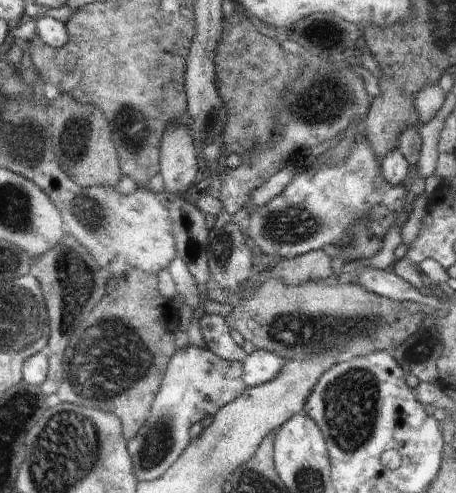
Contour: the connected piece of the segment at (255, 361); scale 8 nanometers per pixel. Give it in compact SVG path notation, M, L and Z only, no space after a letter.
M254 349L241 363L241 379L247 387L263 385L277 377L285 361L265 350Z

